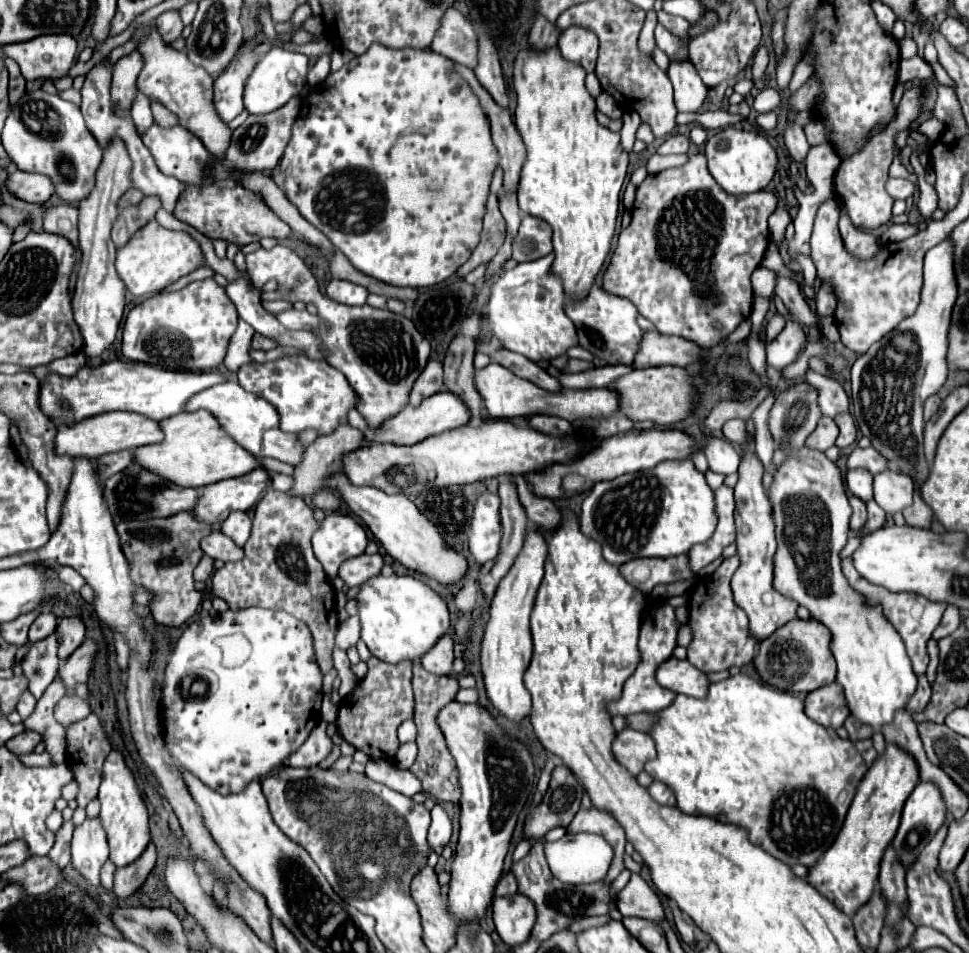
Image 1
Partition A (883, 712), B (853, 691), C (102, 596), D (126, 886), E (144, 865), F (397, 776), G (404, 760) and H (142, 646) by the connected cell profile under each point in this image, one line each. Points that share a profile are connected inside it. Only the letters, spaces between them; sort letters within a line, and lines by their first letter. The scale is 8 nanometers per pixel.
A B
C H
D E
F
G

